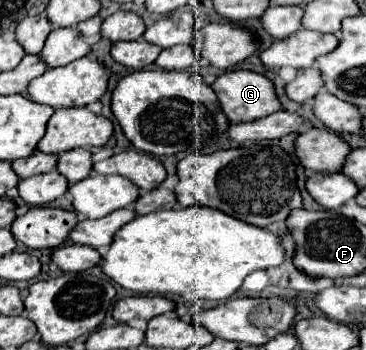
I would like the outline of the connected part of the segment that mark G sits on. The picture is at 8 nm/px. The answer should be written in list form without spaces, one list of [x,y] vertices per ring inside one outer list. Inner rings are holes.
[[[229,70],[229,72],[221,74],[211,84],[211,88],[217,94],[217,100],[223,108],[223,114],[227,116],[229,124],[251,122],[251,120],[257,120],[259,116],[267,116],[267,114],[277,112],[281,108],[277,96],[275,96],[273,82],[269,78],[265,78],[263,74],[257,74],[251,70]]]

